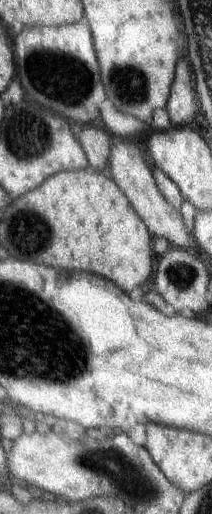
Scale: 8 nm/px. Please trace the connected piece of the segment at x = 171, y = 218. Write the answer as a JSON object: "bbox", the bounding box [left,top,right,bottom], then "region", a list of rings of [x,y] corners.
{"bbox":[110,137,194,250],"region":[[[112,137],[112,150],[110,150],[110,172],[112,178],[118,185],[118,188],[126,195],[136,214],[146,224],[146,228],[156,237],[166,238],[170,246],[185,248],[191,250],[194,244],[193,235],[185,228],[182,216],[178,210],[164,196],[154,177],[152,176],[152,167],[143,160],[140,149],[128,139],[122,137]]]}

